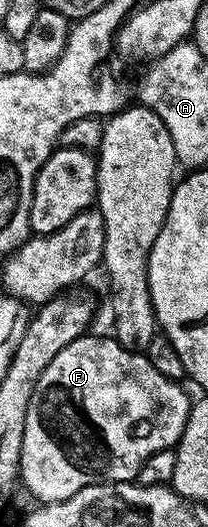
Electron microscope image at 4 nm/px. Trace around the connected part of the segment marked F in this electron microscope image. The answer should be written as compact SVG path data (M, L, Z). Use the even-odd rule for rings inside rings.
M108 335L107 337L92 336L79 337L74 339L74 343L62 347L62 351L58 351L58 355L54 355L54 359L50 359L46 371L42 371L42 375L36 381L36 386L32 388L30 407L26 411L26 431L22 431L19 480L37 497L37 502L40 503L65 501L70 499L70 495L82 491L82 487L110 485L117 481L133 480L136 472L142 467L142 463L146 463L146 459L150 459L150 455L163 449L171 449L178 444L182 431L186 427L188 413L192 410L192 401L190 396L188 397L187 391L183 389L183 384L180 381L166 379L166 375L162 375L162 371L155 369L154 363L150 363L150 359L143 352L135 353L127 350Z

